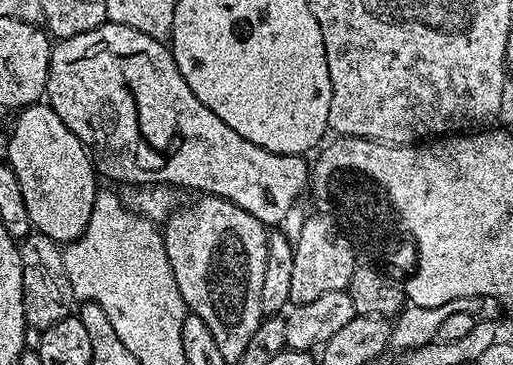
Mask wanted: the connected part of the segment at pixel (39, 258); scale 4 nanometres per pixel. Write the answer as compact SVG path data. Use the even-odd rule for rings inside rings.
M31 233L21 240L18 252L22 266L22 296L27 326L37 332L51 328L56 321L66 319L76 307L76 296L68 281L62 260L63 248L47 235Z

